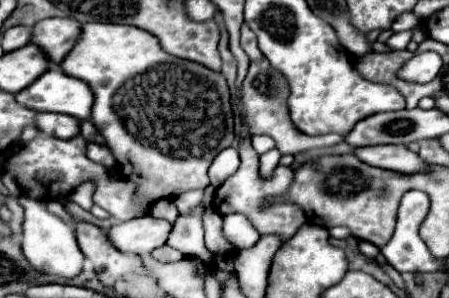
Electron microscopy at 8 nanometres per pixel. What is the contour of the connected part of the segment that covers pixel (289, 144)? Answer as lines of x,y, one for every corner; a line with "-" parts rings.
242,24
240,28
240,46
242,50
248,54
250,58
250,66
248,66
248,74
242,82
242,106
244,106
244,122
248,126
248,134
250,138
256,134
268,134
276,140
280,154
298,154
298,152
308,152
312,148
326,148
326,146
334,146
338,142
344,142
344,136
340,134
324,134
324,136
308,136
304,132
300,132
292,120
290,120
290,112
286,106
288,100
288,82
284,80
284,76
280,72
276,72
270,62
262,56
262,52
256,46
256,34

